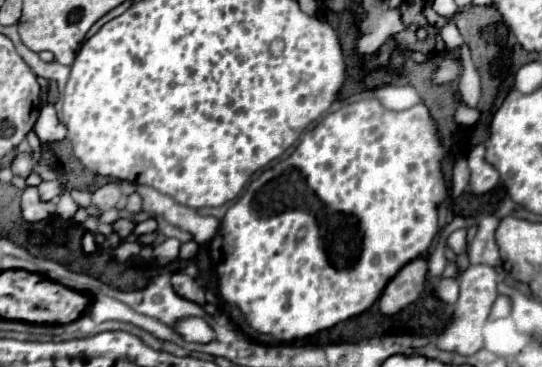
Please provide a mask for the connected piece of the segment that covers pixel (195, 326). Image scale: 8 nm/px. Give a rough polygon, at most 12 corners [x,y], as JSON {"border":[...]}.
{"border":[[204,318],[176,320],[176,334],[186,342],[210,342],[212,328]]}

